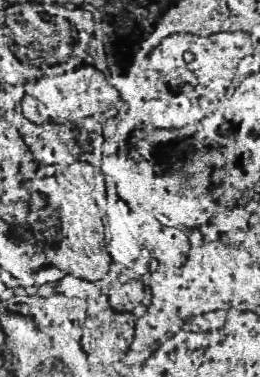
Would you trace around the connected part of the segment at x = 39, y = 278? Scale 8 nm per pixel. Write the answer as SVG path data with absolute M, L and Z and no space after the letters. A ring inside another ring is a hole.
M48 265L48 267L42 267L42 269L38 269L36 273L34 273L34 285L44 285L44 283L58 283L60 279L62 279L62 271L60 269L56 269L56 267L52 267L52 265Z

